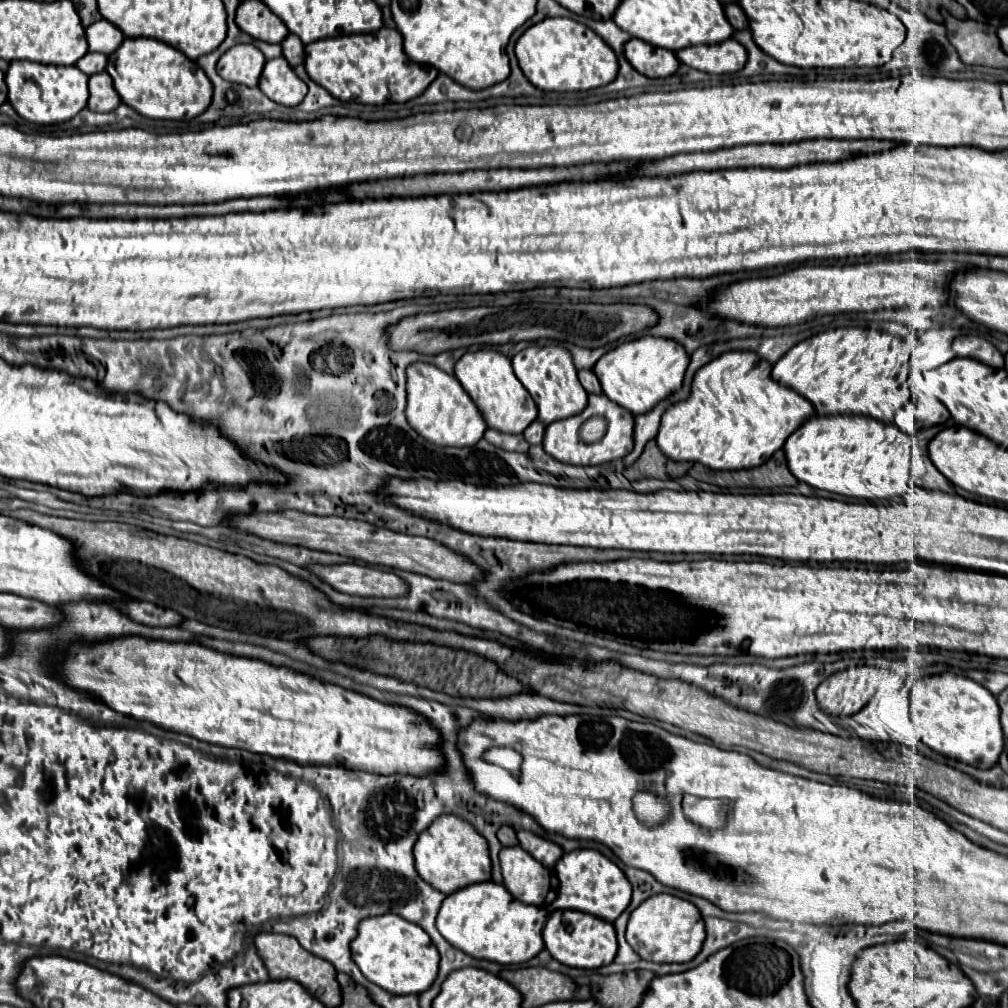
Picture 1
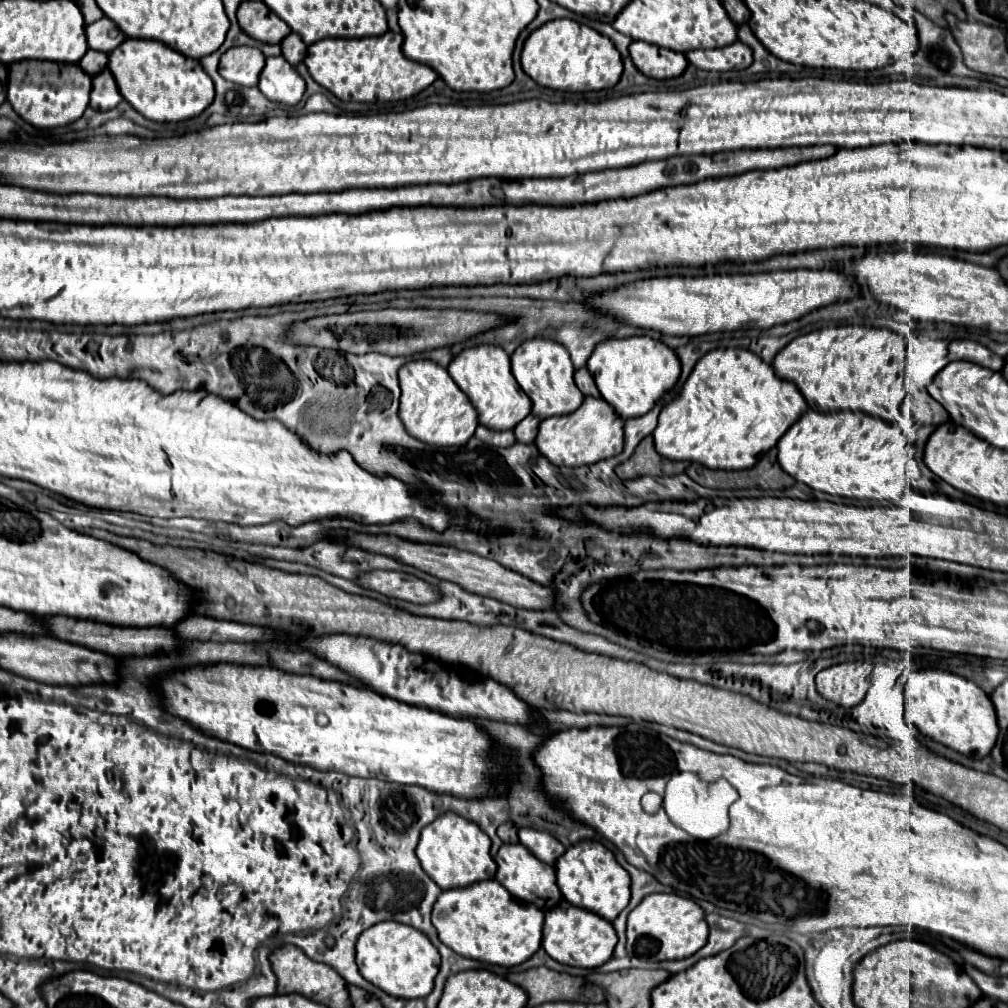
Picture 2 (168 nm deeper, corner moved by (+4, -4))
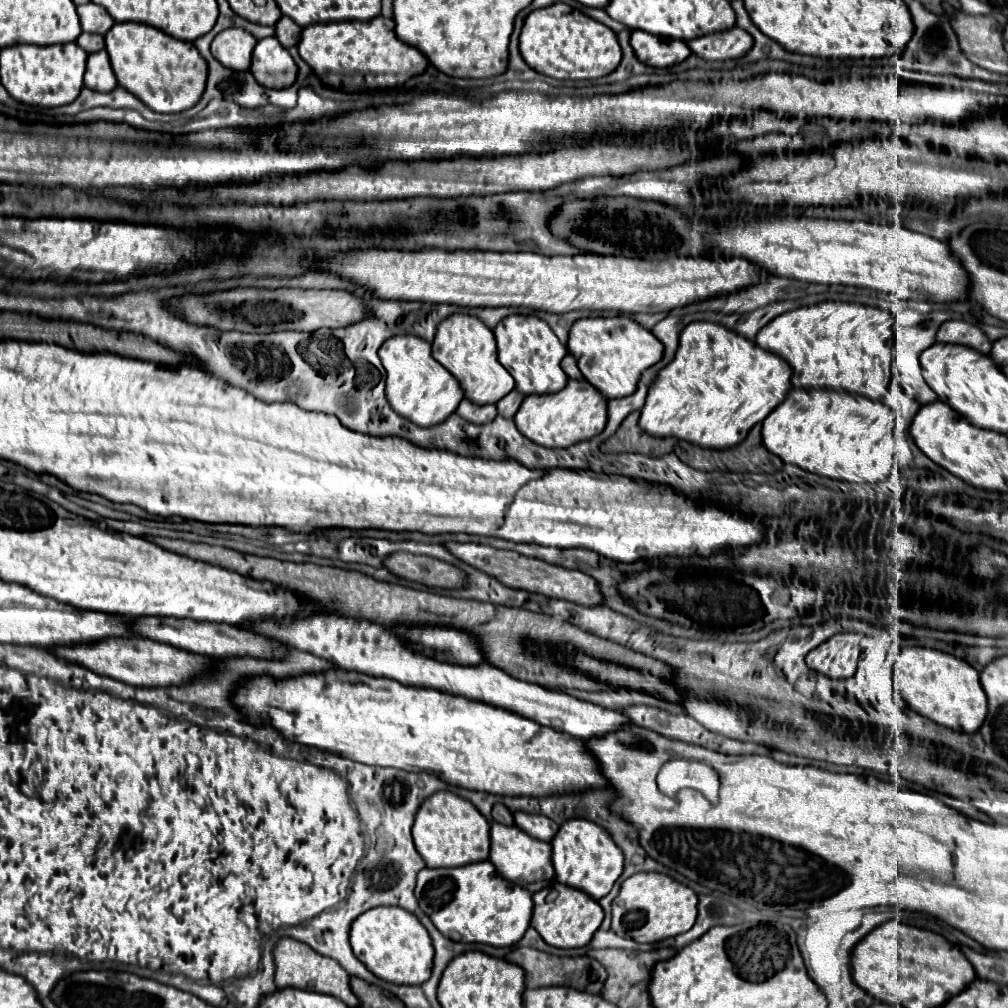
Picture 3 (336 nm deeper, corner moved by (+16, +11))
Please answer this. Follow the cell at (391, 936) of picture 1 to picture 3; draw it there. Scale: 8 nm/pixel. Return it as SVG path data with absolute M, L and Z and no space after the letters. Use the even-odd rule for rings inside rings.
M378 906L358 916L350 926L350 946L354 956L378 978L392 984L416 984L428 980L432 972L434 948L426 928L418 918L398 906Z

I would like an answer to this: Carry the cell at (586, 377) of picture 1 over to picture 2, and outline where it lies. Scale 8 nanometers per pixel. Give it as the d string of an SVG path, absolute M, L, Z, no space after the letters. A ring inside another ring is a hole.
M586 367L578 369L578 371L574 373L574 379L576 379L578 389L580 389L584 395L600 397L600 393L598 393L598 389L596 389L596 385L594 385L594 379L592 379L592 375L590 375L590 371L588 371Z

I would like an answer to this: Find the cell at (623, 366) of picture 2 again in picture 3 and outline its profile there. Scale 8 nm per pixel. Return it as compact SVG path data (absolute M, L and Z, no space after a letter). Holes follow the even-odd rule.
M628 316L582 318L574 322L568 340L568 352L576 352L578 368L584 378L608 400L624 398L636 392L642 372L662 360L662 342Z

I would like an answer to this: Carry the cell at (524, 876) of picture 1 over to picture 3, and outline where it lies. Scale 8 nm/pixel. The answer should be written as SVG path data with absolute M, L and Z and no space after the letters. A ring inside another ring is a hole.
M496 824L490 828L490 862L496 866L500 876L504 876L512 884L520 884L530 894L546 888L554 880L552 868L552 846L548 842L530 838L516 826Z

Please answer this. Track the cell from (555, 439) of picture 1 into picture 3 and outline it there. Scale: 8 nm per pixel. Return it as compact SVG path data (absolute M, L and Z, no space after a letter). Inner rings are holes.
M568 380L566 388L556 394L532 394L524 398L520 412L516 412L518 430L532 442L544 448L568 448L572 444L590 440L606 428L608 400L592 388L586 380Z

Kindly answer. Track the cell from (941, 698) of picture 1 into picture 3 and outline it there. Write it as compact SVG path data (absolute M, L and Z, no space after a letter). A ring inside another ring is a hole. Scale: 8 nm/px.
M902 648L894 664L894 690L900 692L914 712L956 732L978 732L987 716L987 696L980 686L978 672L964 660L940 650Z

